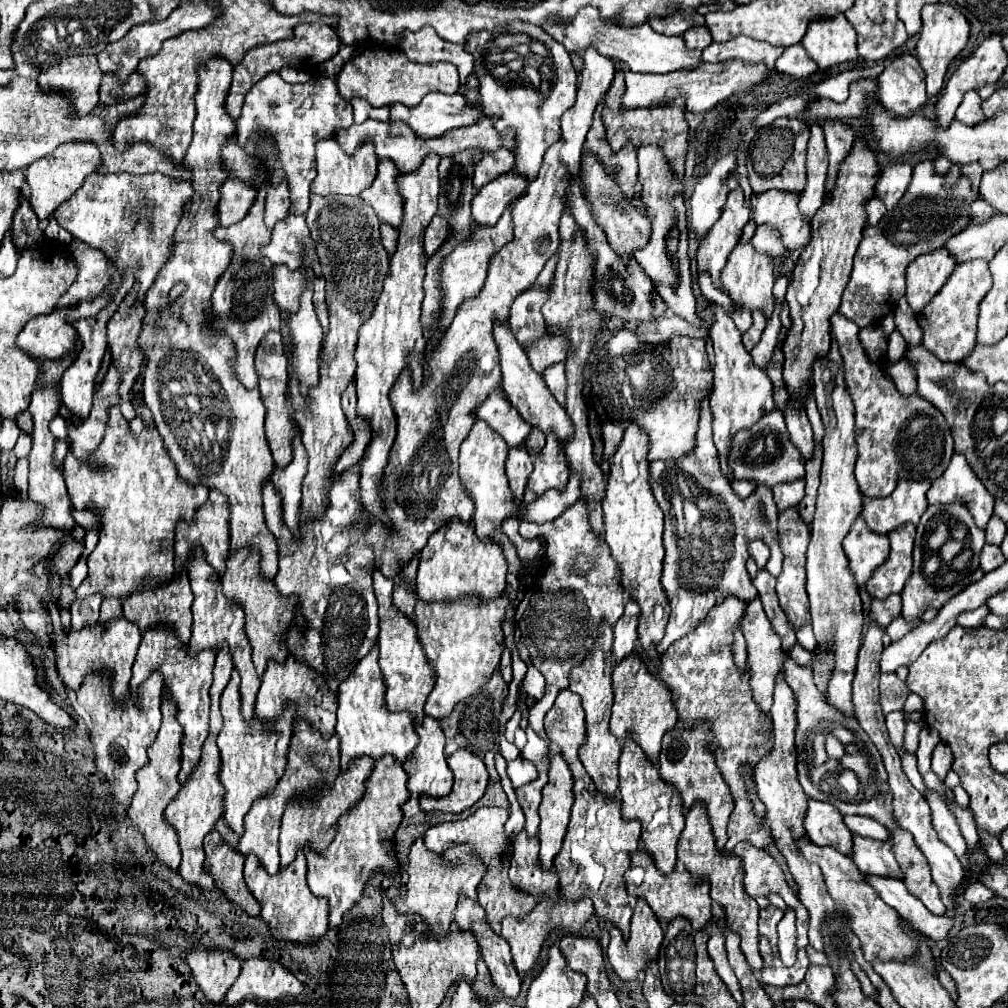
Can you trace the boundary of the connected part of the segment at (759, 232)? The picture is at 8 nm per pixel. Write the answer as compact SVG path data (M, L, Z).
M762 224L756 229L750 240L756 251L768 253L772 257L780 257L786 252L785 246L781 244L779 233L773 226Z

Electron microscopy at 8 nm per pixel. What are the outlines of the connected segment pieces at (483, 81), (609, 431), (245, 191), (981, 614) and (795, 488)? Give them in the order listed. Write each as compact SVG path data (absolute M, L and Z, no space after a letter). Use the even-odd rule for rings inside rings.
M513 22L513 26L505 26L497 32L477 32L471 34L465 42L465 50L473 54L475 68L473 72L479 76L479 92L483 114L489 116L497 130L513 130L515 132L515 172L523 176L527 182L537 178L537 172L543 164L545 152L551 144L561 140L559 120L575 102L577 92L577 72L573 70L569 52L555 38L551 38L543 28ZM499 32L527 34L533 40L539 40L545 50L523 50L523 54L511 62L505 62L503 56L487 56L493 40Z
M607 422L603 426L603 442L605 442L605 458L607 460L613 458L613 450L615 450L615 446L619 446L621 438L623 438L623 428L619 424Z
M227 178L219 188L219 202L215 206L219 226L231 226L237 224L241 218L245 218L249 206L253 204L255 190L249 190L249 186L241 186L237 178Z
M979 606L979 608L973 610L973 612L965 612L965 614L961 614L961 616L957 618L957 624L959 624L959 626L969 626L969 628L973 628L973 626L981 626L989 612L991 612L989 606Z
M797 478L793 482L785 482L785 484L779 484L773 488L773 494L775 494L775 502L777 502L777 508L779 510L785 510L785 508L793 508L797 506L803 496L805 496L805 480L803 478Z

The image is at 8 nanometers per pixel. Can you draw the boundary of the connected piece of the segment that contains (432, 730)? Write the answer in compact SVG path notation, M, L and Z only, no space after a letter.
M425 716L423 724L415 728L417 736L419 736L419 746L417 750L413 750L413 754L409 756L409 762L403 764L403 770L407 772L409 780L407 780L407 790L411 794L417 796L431 796L431 798L443 798L445 794L451 792L453 788L453 774L447 768L445 762L445 754L443 754L443 746L445 746L445 736L441 732L441 726L435 718Z

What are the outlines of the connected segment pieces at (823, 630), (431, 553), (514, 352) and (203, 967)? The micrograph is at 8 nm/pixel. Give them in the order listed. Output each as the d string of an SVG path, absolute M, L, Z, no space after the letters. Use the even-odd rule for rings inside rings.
M831 344L831 350L817 366L813 366L813 394L817 408L825 424L823 440L823 468L821 468L821 486L817 496L815 520L811 524L811 542L807 548L807 594L811 602L813 632L819 644L827 646L827 652L833 656L833 672L827 686L825 700L829 706L837 708L849 718L855 718L853 710L853 678L857 666L857 652L861 648L863 632L863 612L857 586L853 586L853 574L849 574L845 552L841 542L849 532L851 524L857 520L861 510L861 490L853 476L855 466L855 432L853 432L853 402L843 384L843 362L841 354Z
M449 522L439 528L421 550L421 566L417 572L415 592L423 602L447 604L461 598L481 598L481 602L489 602L489 598L499 598L505 592L505 574L507 562L499 544L493 540L479 542L471 526Z
M497 320L497 324L493 326L493 338L497 342L497 348L499 348L499 358L501 358L501 372L503 372L503 390L505 394L509 396L511 404L519 410L519 414L533 426L541 428L543 432L549 432L549 430L555 430L559 440L563 442L569 434L573 434L573 424L565 412L563 406L559 406L559 402L553 398L553 394L549 392L545 380L541 374L537 374L529 360L527 360L527 354L525 350L515 342L515 336L513 332L509 330L509 326L501 324Z
M191 950L187 956L191 974L211 1004L223 1002L227 990L239 976L241 962L229 952Z

